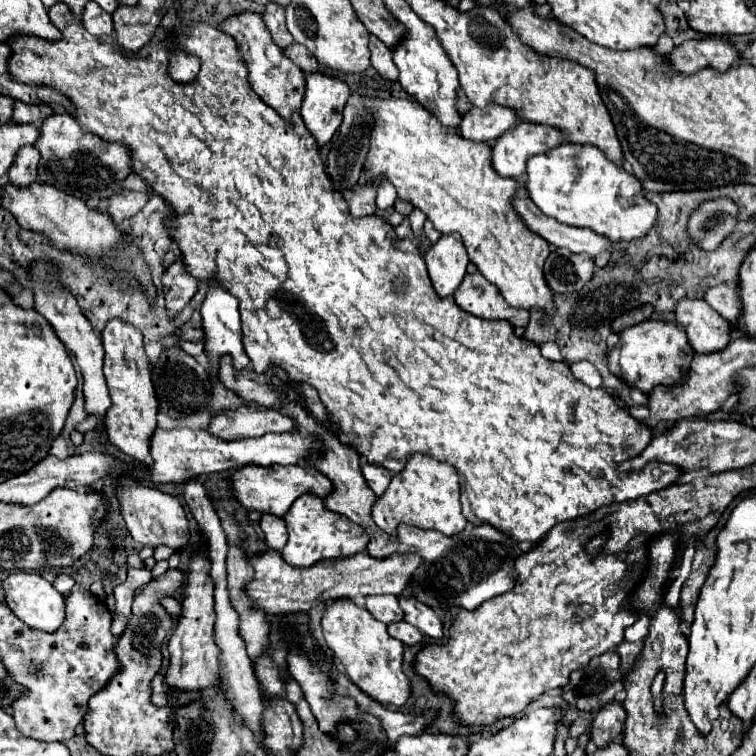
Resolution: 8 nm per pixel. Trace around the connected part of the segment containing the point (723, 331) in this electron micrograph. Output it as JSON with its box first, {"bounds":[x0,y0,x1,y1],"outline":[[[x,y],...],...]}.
{"bounds":[676,299,730,353],"outline":[[[682,299],[676,307],[676,321],[686,329],[696,353],[722,351],[730,343],[730,323],[704,299]]]}

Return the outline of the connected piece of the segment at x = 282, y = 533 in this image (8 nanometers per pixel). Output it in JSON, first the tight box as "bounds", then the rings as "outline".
{"bounds":[260,515,288,551],"outline":[[[262,515],[260,519],[260,527],[266,535],[266,543],[270,549],[276,549],[280,551],[286,541],[288,541],[288,529],[286,529],[286,523],[282,517],[276,517],[276,515]]]}

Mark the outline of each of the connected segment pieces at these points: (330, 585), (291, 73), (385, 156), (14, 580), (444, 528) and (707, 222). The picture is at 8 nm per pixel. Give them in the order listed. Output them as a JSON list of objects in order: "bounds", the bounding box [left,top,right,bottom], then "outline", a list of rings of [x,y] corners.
[{"bounds":[246,551,420,615],"outline":[[[266,551],[262,555],[252,557],[252,565],[254,565],[254,579],[248,583],[246,593],[254,599],[256,607],[262,609],[264,613],[270,615],[284,615],[284,613],[296,613],[296,611],[308,611],[312,607],[316,607],[322,601],[336,601],[336,599],[346,599],[346,597],[354,597],[354,595],[400,595],[414,569],[420,565],[420,557],[418,555],[394,555],[394,557],[386,557],[386,559],[374,559],[366,553],[356,553],[354,557],[344,557],[344,559],[330,559],[330,561],[318,561],[312,567],[306,569],[298,569],[288,565],[276,551]]]},{"bounds":[220,13,304,119],"outline":[[[242,13],[242,15],[234,15],[228,17],[220,29],[228,35],[232,35],[238,43],[238,51],[244,57],[244,63],[248,65],[248,79],[252,89],[260,95],[260,99],[270,105],[278,115],[282,115],[284,119],[290,119],[292,113],[300,111],[300,103],[304,97],[304,73],[302,69],[298,69],[298,65],[290,63],[290,59],[282,53],[280,47],[274,45],[270,31],[266,29],[264,21],[260,15],[256,13]]]},{"bounds":[362,97,556,317],"outline":[[[396,97],[366,99],[366,111],[372,115],[374,121],[370,129],[368,155],[362,167],[366,173],[366,183],[376,185],[382,179],[390,181],[396,187],[398,197],[420,209],[440,233],[458,231],[462,235],[470,261],[492,285],[498,287],[506,303],[528,311],[538,309],[544,315],[552,317],[556,313],[552,291],[546,285],[544,273],[538,271],[538,261],[544,261],[550,255],[550,245],[540,235],[526,229],[526,225],[520,221],[520,217],[516,217],[510,205],[510,197],[518,187],[524,187],[524,183],[494,173],[490,165],[490,147],[486,143],[466,141],[460,137],[460,133],[438,125],[438,117],[434,117],[416,101]]]},{"bounds":[4,571,64,633],"outline":[[[18,571],[10,573],[4,579],[4,591],[6,591],[6,605],[12,609],[12,613],[22,619],[28,627],[40,629],[46,633],[54,633],[58,625],[64,623],[64,595],[60,595],[52,583],[48,583],[40,573],[34,571]]]},{"bounds":[362,455,466,537],"outline":[[[412,455],[406,463],[406,469],[394,477],[384,467],[370,463],[362,467],[362,473],[376,497],[380,497],[372,507],[372,517],[374,523],[384,529],[384,533],[394,535],[398,525],[406,523],[424,531],[434,529],[452,537],[466,527],[466,519],[460,507],[460,477],[452,465],[434,461],[426,455]]]},{"bounds":[688,199,738,249],"outline":[[[730,199],[704,201],[690,217],[688,235],[702,249],[716,249],[738,223],[738,207]]]}]

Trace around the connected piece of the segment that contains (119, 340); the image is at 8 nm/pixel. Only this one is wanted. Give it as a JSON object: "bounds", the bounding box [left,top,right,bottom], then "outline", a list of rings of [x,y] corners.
{"bounds":[102,319,158,467],"outline":[[[114,319],[106,325],[102,333],[104,345],[104,377],[110,389],[112,407],[106,413],[106,431],[112,445],[120,451],[130,455],[134,461],[150,467],[150,439],[156,431],[156,413],[158,413],[158,399],[154,393],[152,377],[150,377],[150,363],[144,353],[142,333],[120,319]]]}

